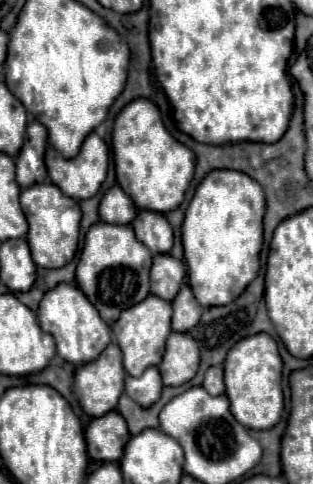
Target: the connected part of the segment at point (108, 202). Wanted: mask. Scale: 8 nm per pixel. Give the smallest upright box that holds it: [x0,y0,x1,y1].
[100,185,138,225]

